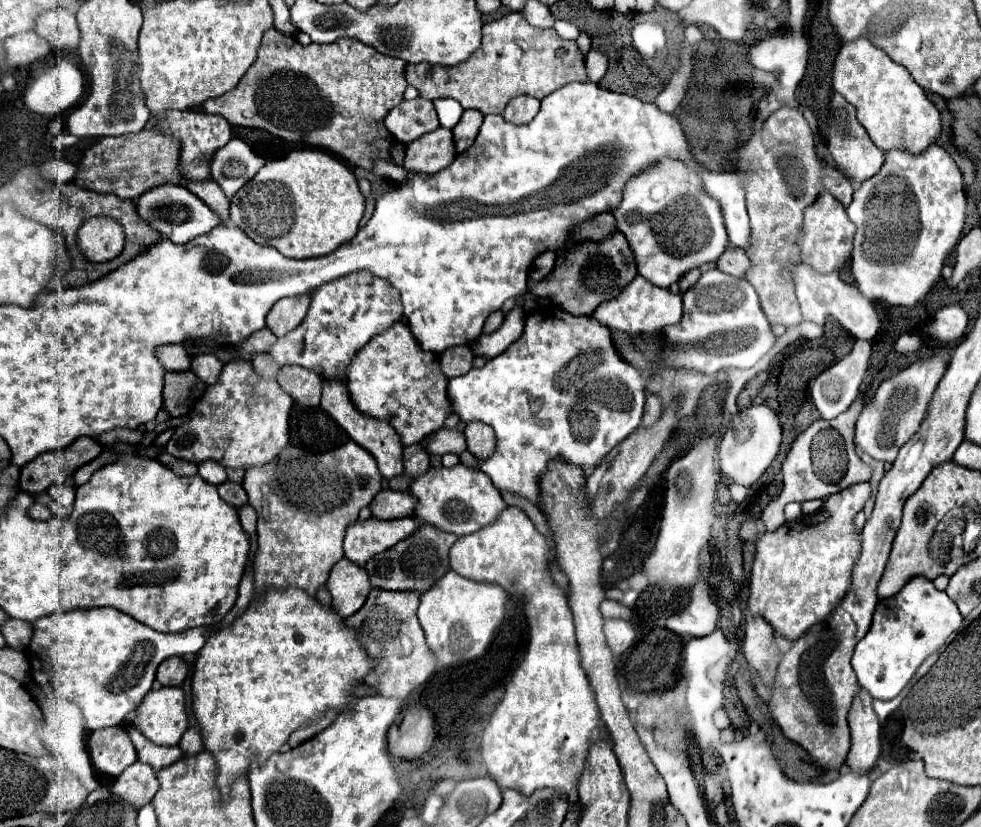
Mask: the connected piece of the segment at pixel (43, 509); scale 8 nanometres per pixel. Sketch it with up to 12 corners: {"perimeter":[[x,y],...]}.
{"perimeter":[[39,502],[29,508],[35,520],[49,520],[51,510]]}

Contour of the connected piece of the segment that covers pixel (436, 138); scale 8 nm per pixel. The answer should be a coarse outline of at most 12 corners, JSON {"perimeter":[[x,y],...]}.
{"perimeter":[[437,128],[407,144],[425,174],[457,154],[451,130]]}

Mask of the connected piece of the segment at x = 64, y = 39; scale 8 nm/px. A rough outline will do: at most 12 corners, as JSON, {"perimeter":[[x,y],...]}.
{"perimeter":[[65,8],[43,12],[35,32],[55,48],[75,50],[79,28]]}

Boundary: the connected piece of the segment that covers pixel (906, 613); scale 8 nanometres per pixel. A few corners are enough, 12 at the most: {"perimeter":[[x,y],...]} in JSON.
{"perimeter":[[925,576],[879,600],[851,666],[895,698],[959,630],[957,604]]}

